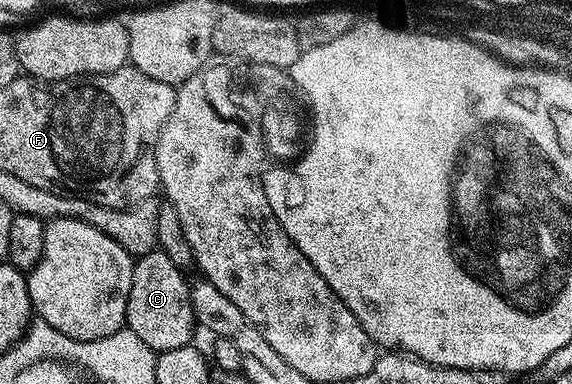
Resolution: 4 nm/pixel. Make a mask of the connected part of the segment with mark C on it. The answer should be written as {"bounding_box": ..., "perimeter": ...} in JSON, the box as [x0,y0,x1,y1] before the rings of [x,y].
{"bounding_box":[125,249,194,353],"perimeter":[[[152,249],[147,255],[136,258],[133,262],[133,274],[131,275],[131,295],[127,299],[127,311],[125,312],[125,325],[132,336],[143,339],[147,347],[151,347],[157,353],[175,351],[175,347],[183,347],[194,340],[193,308],[189,295],[190,282],[185,281],[186,274],[162,249]]]}

